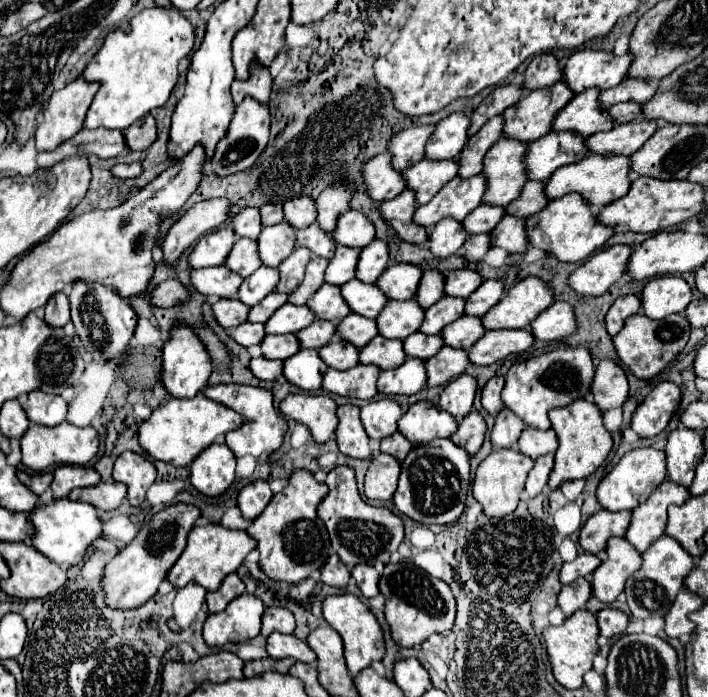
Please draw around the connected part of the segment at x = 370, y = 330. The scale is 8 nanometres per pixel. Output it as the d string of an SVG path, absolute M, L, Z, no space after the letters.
M348 314L344 320L340 320L336 324L336 336L342 342L352 344L356 348L364 348L376 334L378 334L376 322L374 320L368 320L364 316Z

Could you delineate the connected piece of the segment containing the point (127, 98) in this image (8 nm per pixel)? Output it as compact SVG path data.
M146 8L130 20L128 28L108 32L102 48L84 70L86 80L100 82L84 128L118 128L124 130L150 110L168 102L178 82L178 62L194 48L194 26L176 8Z

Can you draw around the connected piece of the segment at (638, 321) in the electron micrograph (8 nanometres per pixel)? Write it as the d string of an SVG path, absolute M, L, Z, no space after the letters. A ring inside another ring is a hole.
M634 314L624 322L624 328L614 336L614 348L624 366L640 380L650 380L660 374L686 346L690 334L690 324L684 314L672 314L664 320L650 320L646 316Z

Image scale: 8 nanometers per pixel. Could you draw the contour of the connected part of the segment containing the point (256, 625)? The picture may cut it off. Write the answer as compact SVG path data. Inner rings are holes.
M242 594L220 614L210 614L204 622L204 640L208 646L240 644L260 634L260 616L264 604L254 596Z

